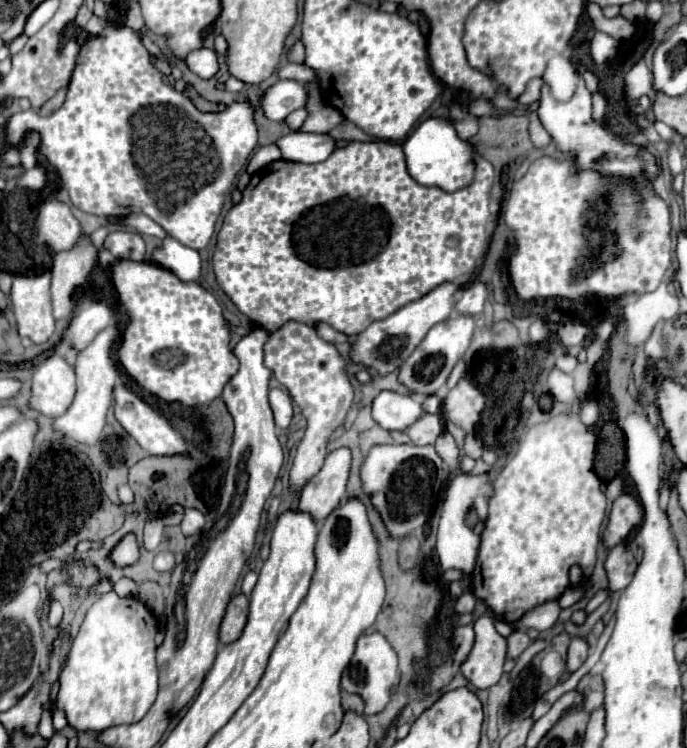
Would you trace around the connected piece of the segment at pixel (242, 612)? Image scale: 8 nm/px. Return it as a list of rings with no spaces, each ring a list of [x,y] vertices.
[[[243,594],[231,598],[219,632],[219,640],[223,644],[235,642],[243,634],[243,628],[247,624],[247,614],[249,614],[249,600]]]

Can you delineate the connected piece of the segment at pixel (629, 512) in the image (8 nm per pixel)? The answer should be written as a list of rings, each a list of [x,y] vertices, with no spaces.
[[[621,494],[615,504],[613,510],[609,514],[609,522],[607,528],[603,532],[603,544],[607,548],[623,542],[627,538],[627,534],[643,520],[643,510],[639,506],[639,502],[633,496]]]

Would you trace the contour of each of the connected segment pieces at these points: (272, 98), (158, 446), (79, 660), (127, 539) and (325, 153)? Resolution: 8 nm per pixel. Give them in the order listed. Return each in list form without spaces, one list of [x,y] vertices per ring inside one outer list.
[[[279,80],[275,86],[265,90],[261,98],[263,112],[269,120],[285,120],[293,110],[299,110],[307,104],[309,90],[303,82],[297,80]]]
[[[115,386],[113,388],[113,402],[115,402],[113,414],[115,414],[117,422],[149,454],[155,454],[155,456],[171,456],[171,454],[183,454],[183,452],[187,452],[185,440],[173,430],[173,426],[159,412],[155,412],[149,404],[145,404],[139,396],[135,396],[133,392],[129,392],[125,386]]]
[[[113,590],[103,594],[87,612],[77,638],[73,640],[67,664],[59,674],[59,692],[55,698],[57,710],[63,710],[67,724],[75,732],[105,732],[113,726],[135,724],[143,720],[157,698],[157,666],[155,666],[155,616],[133,596],[121,598]]]
[[[133,532],[125,534],[117,544],[115,548],[111,550],[109,554],[109,560],[117,566],[117,568],[125,568],[125,566],[131,566],[139,560],[139,544],[137,544],[137,538]]]
[[[291,132],[277,140],[281,154],[285,160],[303,162],[303,164],[319,164],[327,160],[337,142],[329,134],[305,134],[305,132]]]

